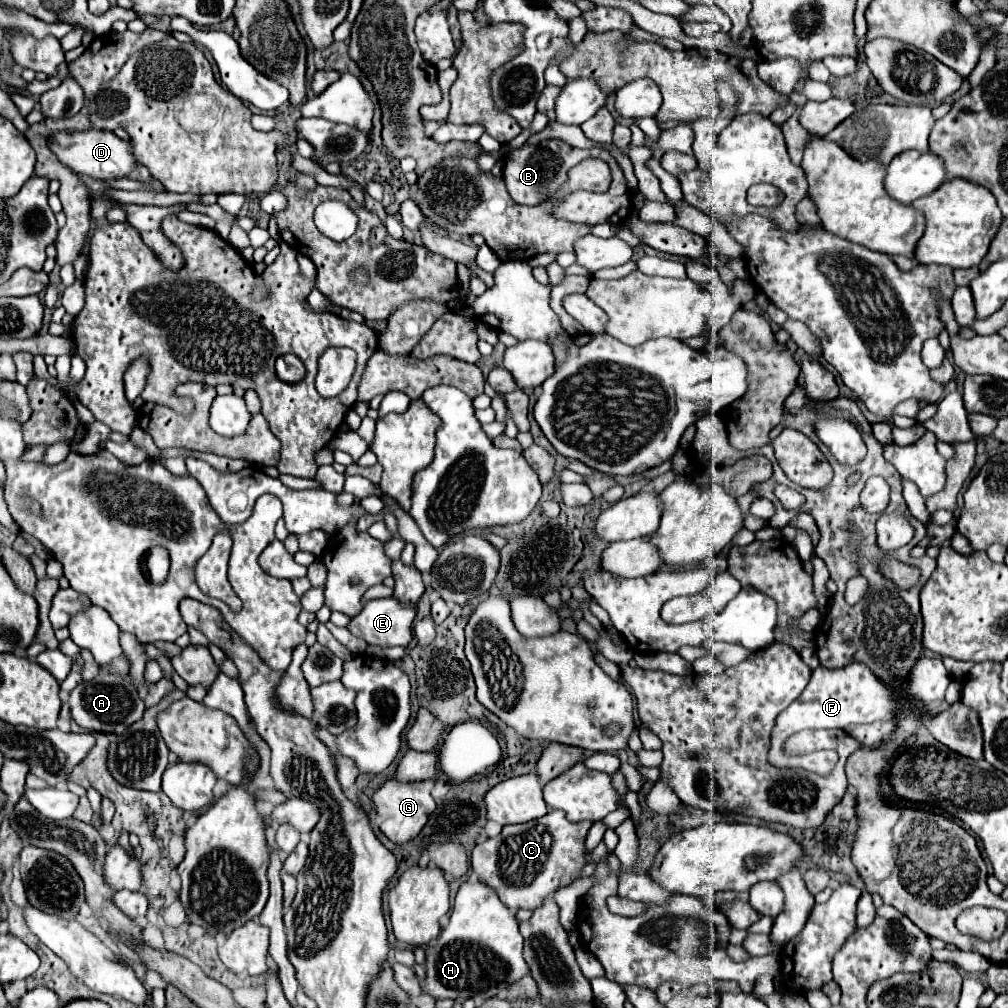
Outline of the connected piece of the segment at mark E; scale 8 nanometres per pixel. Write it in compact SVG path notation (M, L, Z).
M379 598L369 600L347 628L367 644L405 648L413 640L413 618L415 608L401 606L395 598Z

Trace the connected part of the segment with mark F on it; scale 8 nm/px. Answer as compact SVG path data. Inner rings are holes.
M853 662L847 668L839 670L827 670L817 668L811 674L809 684L801 692L797 700L791 702L789 708L785 708L771 730L771 748L769 748L769 764L775 768L803 768L821 776L827 776L833 772L837 760L831 760L829 750L805 754L805 756L787 756L783 752L783 742L787 736L805 730L805 728L845 728L849 724L861 724L861 722L875 722L875 720L889 720L899 704L893 700L891 692L885 688L885 684L871 674L871 670L865 664Z

